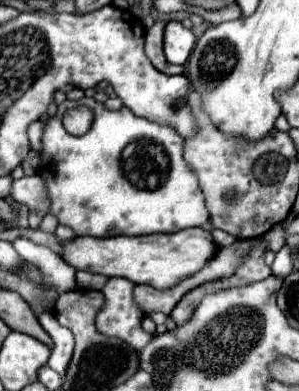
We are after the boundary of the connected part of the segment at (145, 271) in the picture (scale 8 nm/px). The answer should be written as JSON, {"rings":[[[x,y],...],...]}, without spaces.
{"rings":[[[188,227],[178,233],[158,233],[142,237],[74,237],[62,243],[62,259],[76,271],[100,273],[106,277],[124,277],[136,285],[152,285],[156,289],[174,287],[180,279],[200,271],[216,253],[210,233],[202,227]]]}

